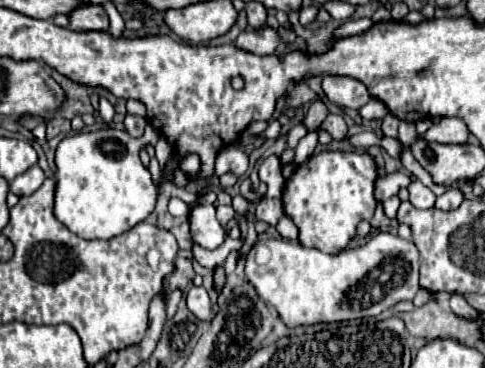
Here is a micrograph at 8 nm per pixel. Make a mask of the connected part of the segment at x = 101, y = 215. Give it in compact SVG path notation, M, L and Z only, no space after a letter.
M147 123L144 134L140 138L129 136L125 130L105 128L97 132L81 132L75 136L69 136L61 140L55 152L55 164L57 164L57 194L55 194L55 218L63 222L71 232L75 232L81 238L99 238L109 240L113 236L123 234L125 230L133 228L135 224L143 222L155 208L157 200L157 188L151 182L151 174L147 168L143 168L139 152L148 144L155 146L159 138L159 130L155 130Z

